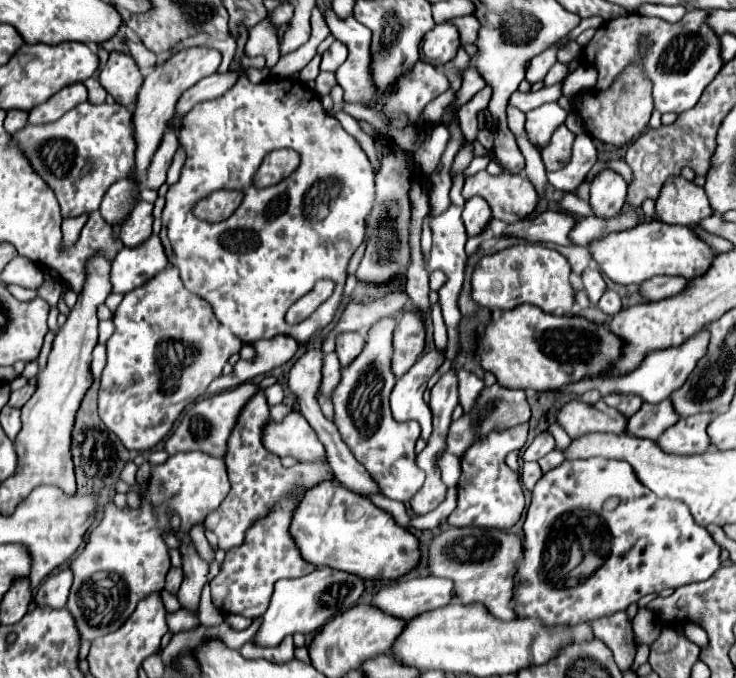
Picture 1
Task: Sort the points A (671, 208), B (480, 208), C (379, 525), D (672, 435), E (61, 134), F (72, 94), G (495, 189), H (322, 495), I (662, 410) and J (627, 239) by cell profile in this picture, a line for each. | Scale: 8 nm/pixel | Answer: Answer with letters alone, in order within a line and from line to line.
A
B
C H
D
E
F
G
I
J

